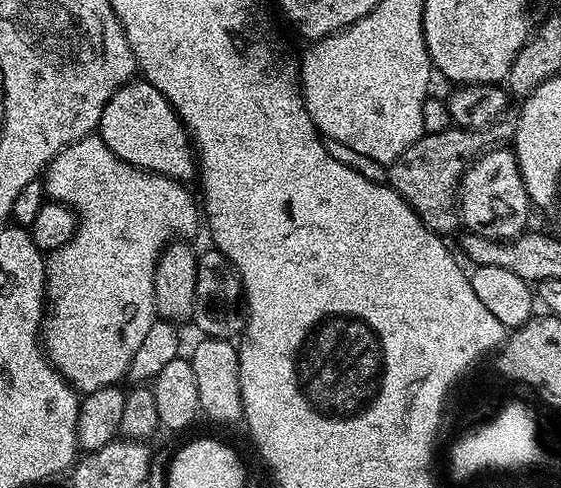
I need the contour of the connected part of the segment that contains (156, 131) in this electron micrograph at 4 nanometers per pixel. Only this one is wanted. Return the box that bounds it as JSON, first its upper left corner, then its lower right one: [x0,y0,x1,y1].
[96,79,196,179]

